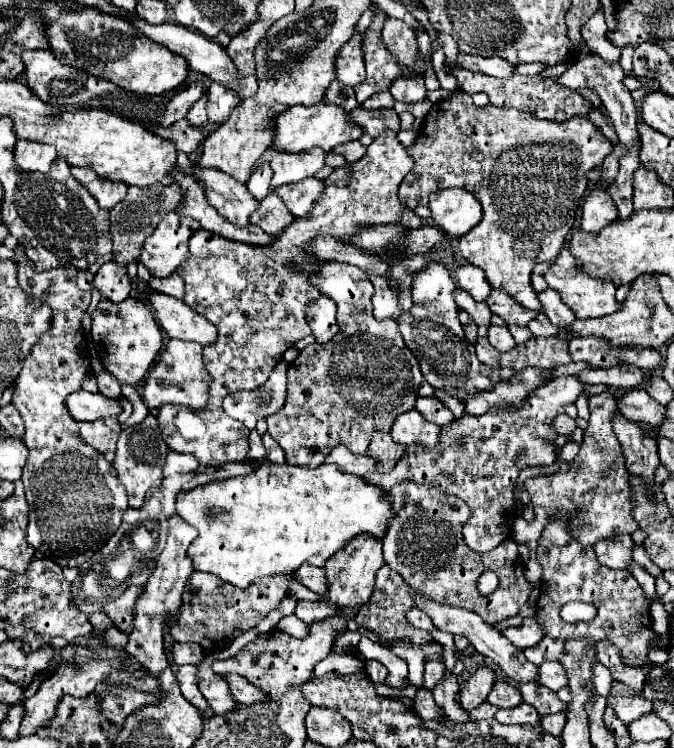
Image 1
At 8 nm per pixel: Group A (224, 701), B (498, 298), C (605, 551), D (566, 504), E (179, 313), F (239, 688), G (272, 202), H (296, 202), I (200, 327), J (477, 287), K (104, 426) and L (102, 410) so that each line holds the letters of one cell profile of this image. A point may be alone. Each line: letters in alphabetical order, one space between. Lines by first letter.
A
B
C
D
E I
F
G
H
J
K
L

